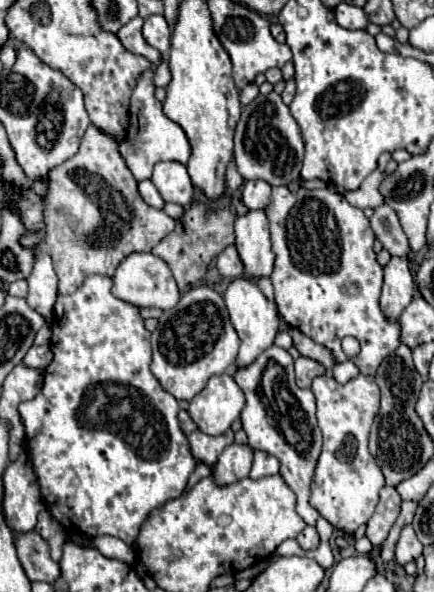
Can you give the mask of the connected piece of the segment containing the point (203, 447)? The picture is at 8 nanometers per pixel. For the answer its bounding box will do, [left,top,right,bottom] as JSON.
[188,431,234,467]

